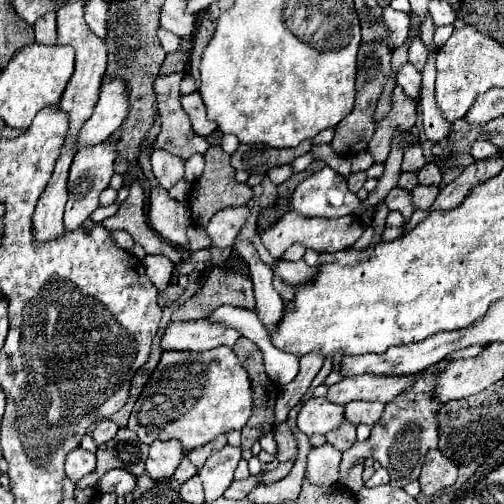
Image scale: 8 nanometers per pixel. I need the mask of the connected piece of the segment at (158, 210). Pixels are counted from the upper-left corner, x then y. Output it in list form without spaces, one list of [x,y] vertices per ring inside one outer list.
[[[155,188],[149,198],[149,224],[167,242],[189,250],[187,226],[191,226],[191,210],[185,202],[169,198],[167,190]]]

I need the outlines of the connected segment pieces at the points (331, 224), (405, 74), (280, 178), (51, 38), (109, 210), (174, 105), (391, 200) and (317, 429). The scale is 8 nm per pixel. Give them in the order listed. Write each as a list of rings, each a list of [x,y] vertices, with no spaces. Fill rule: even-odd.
[[[287,212],[275,226],[271,226],[269,230],[261,234],[261,242],[269,250],[271,256],[281,258],[281,254],[295,242],[303,244],[305,248],[313,248],[317,252],[337,252],[337,250],[351,248],[359,240],[361,234],[363,234],[363,226],[357,216],[341,216],[335,220],[323,220],[323,218],[299,216],[297,212]]]
[[[407,62],[407,64],[399,70],[399,74],[397,74],[397,84],[405,90],[405,94],[407,94],[411,100],[417,100],[419,94],[421,94],[421,72]]]
[[[291,164],[275,166],[275,168],[271,168],[271,170],[267,172],[267,176],[271,178],[271,182],[273,182],[273,184],[281,184],[281,182],[285,182],[291,174],[293,174],[293,166],[291,166]]]
[[[49,12],[41,20],[37,20],[35,28],[35,40],[39,44],[57,44],[57,24],[55,24],[55,14]]]
[[[111,204],[111,206],[99,206],[99,208],[97,208],[97,210],[91,214],[91,220],[93,220],[93,222],[101,222],[103,218],[113,216],[117,210],[119,210],[119,204]]]
[[[183,74],[157,76],[155,80],[157,106],[161,116],[161,134],[155,140],[155,148],[165,148],[181,160],[187,160],[193,154],[203,154],[209,148],[209,142],[193,132],[189,116],[181,108],[181,80]]]
[[[393,188],[387,198],[385,198],[385,204],[389,210],[399,210],[405,218],[411,218],[413,214],[413,202],[411,202],[411,192],[405,190],[405,188]]]
[[[327,396],[309,398],[297,416],[297,428],[307,436],[327,434],[339,428],[343,418],[345,418],[345,406],[329,402]]]

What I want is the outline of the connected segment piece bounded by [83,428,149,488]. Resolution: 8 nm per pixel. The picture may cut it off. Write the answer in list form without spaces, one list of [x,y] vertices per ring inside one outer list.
[[[121,428],[117,436],[105,444],[99,446],[97,450],[97,468],[89,476],[89,482],[83,482],[83,488],[95,486],[97,480],[113,470],[113,468],[125,468],[133,476],[141,476],[145,472],[145,460],[149,454],[149,446],[143,444],[135,432],[129,428]]]

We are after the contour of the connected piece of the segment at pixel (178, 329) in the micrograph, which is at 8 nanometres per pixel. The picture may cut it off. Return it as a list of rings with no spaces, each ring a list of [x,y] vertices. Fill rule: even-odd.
[[[189,320],[189,322],[171,322],[163,334],[163,350],[185,350],[185,352],[203,352],[217,346],[233,346],[239,340],[235,328],[215,324],[213,320]]]

